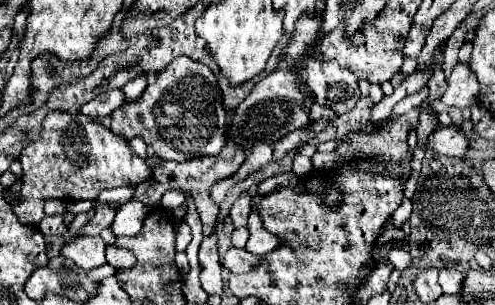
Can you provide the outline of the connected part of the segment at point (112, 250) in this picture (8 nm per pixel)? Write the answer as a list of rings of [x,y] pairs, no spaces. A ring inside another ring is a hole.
[[[108,247],[108,265],[112,265],[116,271],[118,269],[130,269],[136,265],[136,257],[120,247]]]

